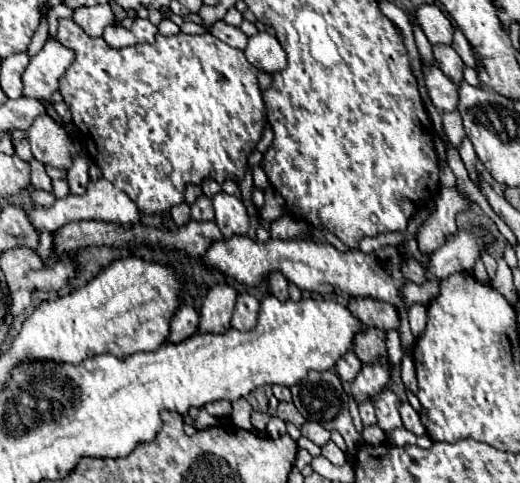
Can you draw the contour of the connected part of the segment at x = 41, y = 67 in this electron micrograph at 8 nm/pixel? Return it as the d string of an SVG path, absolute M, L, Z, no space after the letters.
M56 40L46 42L44 48L32 58L26 52L22 54L26 68L25 79L28 96L42 100L42 104L46 104L46 112L57 122L60 122L60 117L48 102L50 102L50 96L58 90L58 78L66 72L72 58L74 58L74 52L64 48Z

